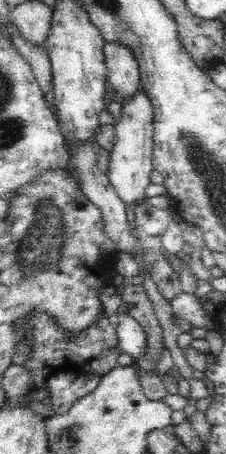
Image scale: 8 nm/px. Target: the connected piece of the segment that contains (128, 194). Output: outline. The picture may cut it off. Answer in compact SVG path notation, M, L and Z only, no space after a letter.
M138 86L138 92L122 104L122 117L115 126L115 138L109 170L106 172L110 184L114 187L118 199L133 208L136 204L145 202L146 188L151 184L150 172L153 170L153 106L144 90Z

